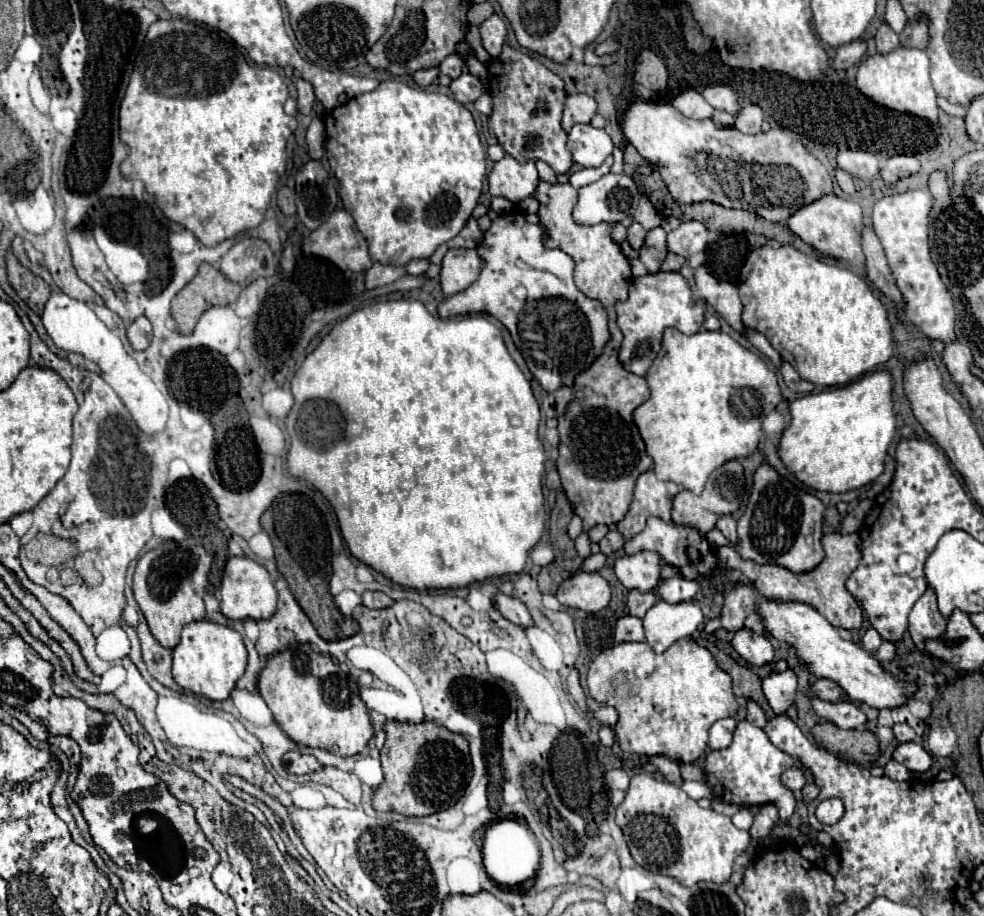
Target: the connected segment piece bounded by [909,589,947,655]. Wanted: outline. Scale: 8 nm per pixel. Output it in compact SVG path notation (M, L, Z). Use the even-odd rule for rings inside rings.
M931 589L925 591L925 595L915 603L909 615L909 633L911 639L921 655L929 655L925 651L925 643L931 639L939 639L945 631L947 621L937 611L937 601Z

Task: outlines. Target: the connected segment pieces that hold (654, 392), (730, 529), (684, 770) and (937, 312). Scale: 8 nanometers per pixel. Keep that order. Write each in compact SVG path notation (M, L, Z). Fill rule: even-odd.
M667 329L663 333L663 343L661 343L661 351L657 355L657 359L653 361L653 365L649 367L647 375L647 385L649 385L649 391L651 391L651 397L639 405L635 409L635 415L633 415L633 421L635 425L639 427L639 433L645 441L645 449L647 449L647 455L653 459L653 471L657 475L657 479L661 481L673 481L677 485L681 485L683 489L689 489L693 491L695 495L699 495L703 491L703 485L707 481L707 477L723 463L731 461L731 459L741 459L749 453L753 453L757 449L757 443L759 443L759 437L761 437L761 417L767 415L769 411L773 411L777 407L777 403L781 401L781 391L779 391L779 385L777 385L777 377L775 373L765 365L765 361L761 361L757 355L753 355L751 351L743 349L735 339L731 339L727 333L721 333L721 331L699 331L695 335L683 335L679 333L677 329Z
M723 515L719 521L717 521L717 525L715 525L729 541L731 541L731 545L735 547L737 545L737 531L735 531L735 527L737 527L737 523L735 523L735 519L731 517L731 515Z
M681 765L681 777L685 781L699 781L699 783L707 783L707 779L703 779L703 769L697 765Z
M911 175L909 190L877 201L873 207L873 229L885 249L895 283L903 299L907 299L907 319L929 339L947 345L955 341L955 303L939 271L935 271L935 263L931 263L929 213L933 206L932 195L929 190L927 193L918 189L927 187L928 178L929 175Z

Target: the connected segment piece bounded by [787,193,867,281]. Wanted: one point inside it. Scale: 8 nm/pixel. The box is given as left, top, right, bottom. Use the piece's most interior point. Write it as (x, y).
(831, 225)

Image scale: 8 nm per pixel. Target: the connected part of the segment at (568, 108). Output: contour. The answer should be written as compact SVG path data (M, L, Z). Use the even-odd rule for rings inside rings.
M577 93L577 95L569 95L565 101L565 111L563 111L563 129L571 131L571 127L575 123L589 123L591 117L597 111L597 103L591 95L585 93Z

